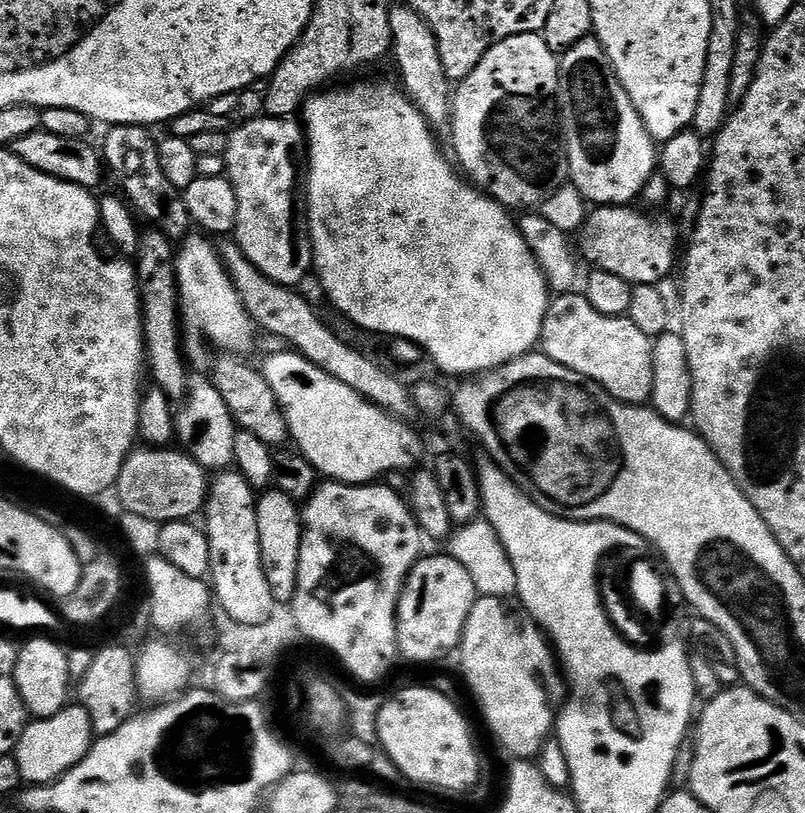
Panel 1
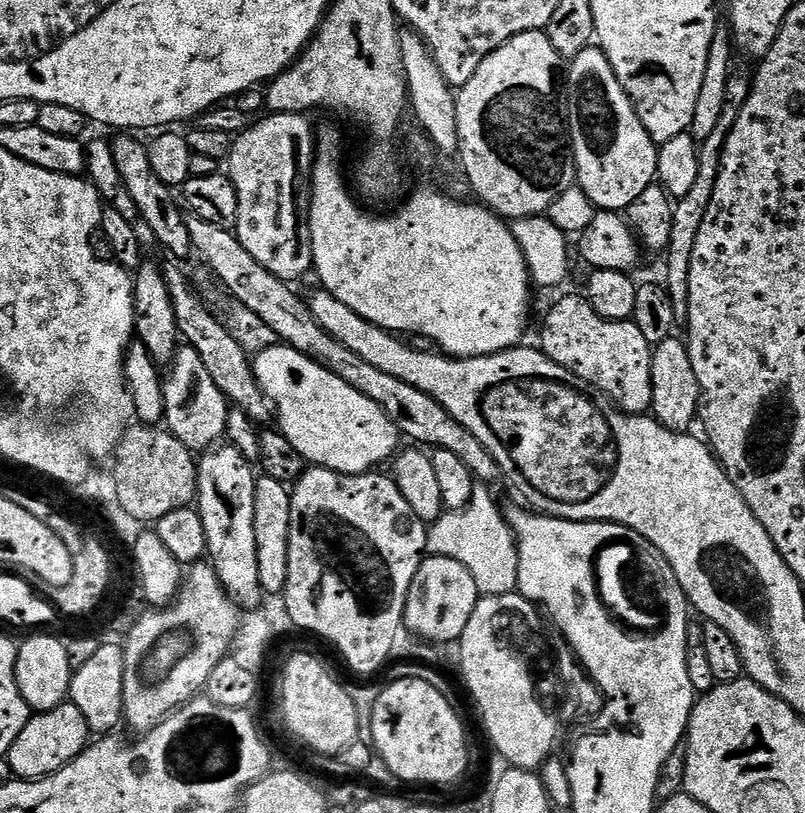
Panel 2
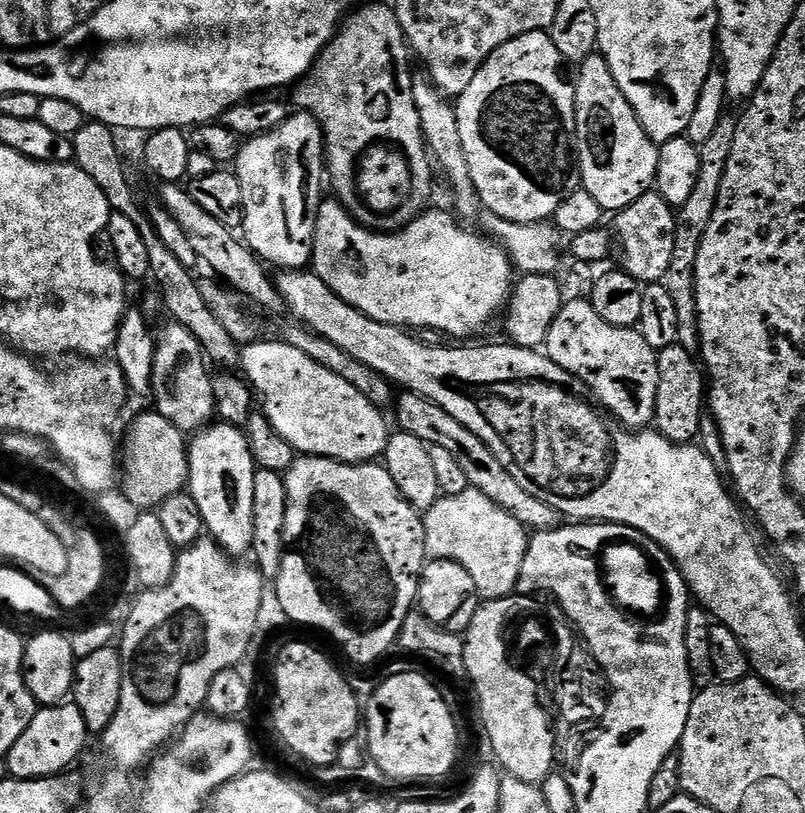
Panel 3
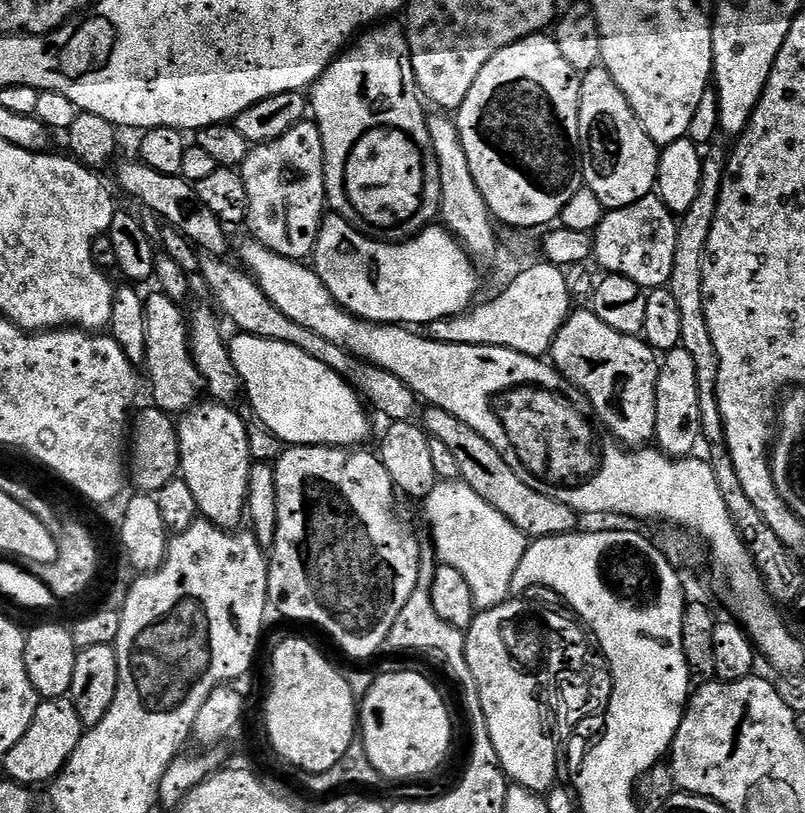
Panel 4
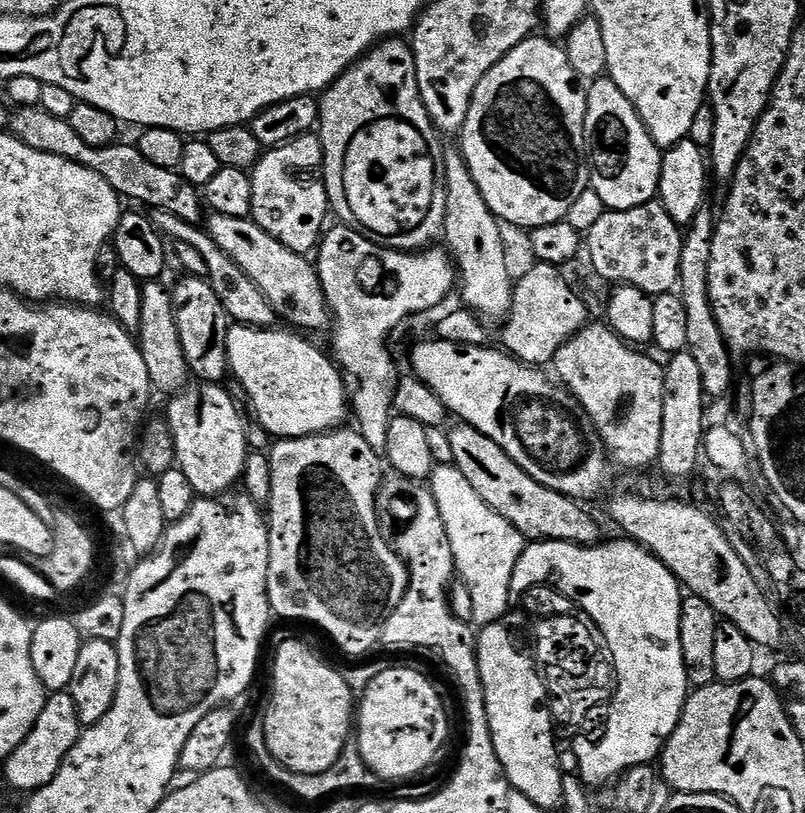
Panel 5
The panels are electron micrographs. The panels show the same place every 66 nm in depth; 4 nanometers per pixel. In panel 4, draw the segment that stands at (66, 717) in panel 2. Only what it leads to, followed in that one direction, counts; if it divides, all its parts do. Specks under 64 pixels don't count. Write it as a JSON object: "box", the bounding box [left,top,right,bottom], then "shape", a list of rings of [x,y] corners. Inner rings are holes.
{"box":[2,696,85,786],"shape":[[[63,696],[53,700],[41,699],[34,714],[34,722],[30,722],[30,730],[26,730],[26,734],[22,734],[22,738],[18,738],[18,742],[14,742],[12,749],[2,757],[3,775],[25,786],[47,785],[60,775],[85,731],[83,722],[78,718],[78,710],[74,710],[72,699]]]}

